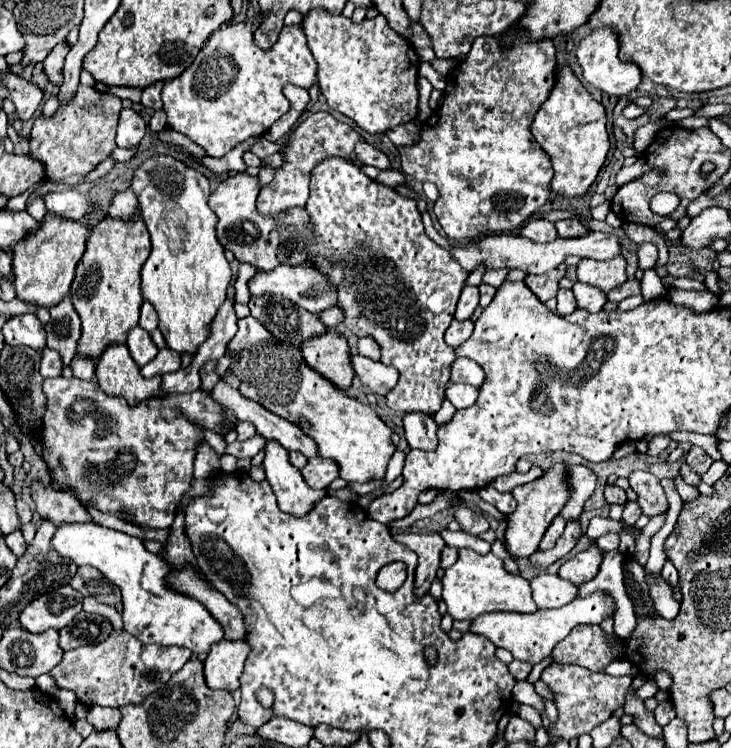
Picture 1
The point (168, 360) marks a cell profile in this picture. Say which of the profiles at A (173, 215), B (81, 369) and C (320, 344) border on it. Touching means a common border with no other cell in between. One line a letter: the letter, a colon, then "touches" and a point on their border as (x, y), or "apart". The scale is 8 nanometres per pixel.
A: touches (172, 350)
B: apart
C: apart

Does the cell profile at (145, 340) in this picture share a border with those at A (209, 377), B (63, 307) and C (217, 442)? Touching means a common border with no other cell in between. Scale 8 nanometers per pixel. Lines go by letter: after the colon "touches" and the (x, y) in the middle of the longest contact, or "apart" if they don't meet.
A: apart
B: apart
C: apart

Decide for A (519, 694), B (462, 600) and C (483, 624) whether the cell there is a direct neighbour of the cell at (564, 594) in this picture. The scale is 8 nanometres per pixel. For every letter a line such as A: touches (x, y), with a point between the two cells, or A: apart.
A: apart
B: touches (531, 594)
C: touches (558, 607)

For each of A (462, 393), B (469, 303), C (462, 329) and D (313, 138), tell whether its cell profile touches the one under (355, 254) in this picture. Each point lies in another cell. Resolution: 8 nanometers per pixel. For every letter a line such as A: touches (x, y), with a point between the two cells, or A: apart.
A: touches (445, 389)
B: touches (457, 301)
C: touches (444, 336)
D: touches (320, 162)

